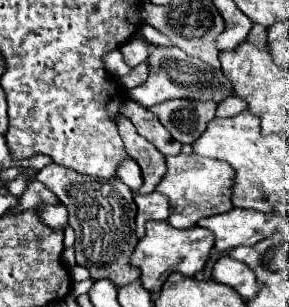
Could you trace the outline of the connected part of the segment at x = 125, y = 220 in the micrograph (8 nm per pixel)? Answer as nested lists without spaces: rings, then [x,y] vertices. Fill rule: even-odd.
[[[49,164],[47,168],[39,170],[37,178],[43,182],[59,200],[63,200],[65,208],[69,210],[69,224],[75,228],[75,254],[77,264],[87,266],[91,278],[107,278],[117,288],[137,280],[141,276],[139,268],[129,262],[137,246],[135,236],[135,202],[133,192],[119,180],[119,178],[95,178],[87,174],[79,174],[75,170]],[[111,200],[111,204],[109,204]]]

